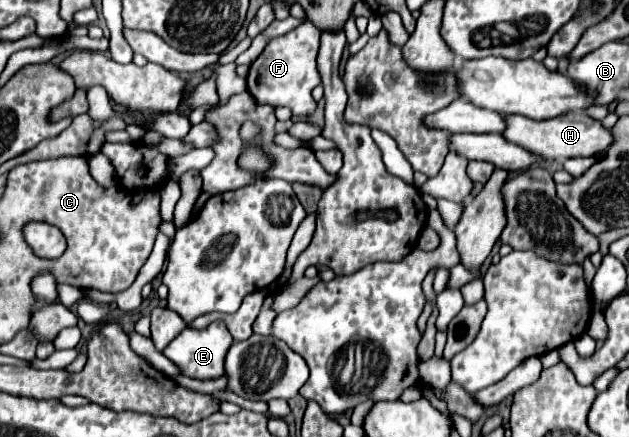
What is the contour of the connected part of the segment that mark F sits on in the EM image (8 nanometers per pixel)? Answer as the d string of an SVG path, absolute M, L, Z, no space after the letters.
M308 21L300 23L290 33L268 41L262 55L250 67L248 79L248 93L256 99L258 105L270 107L288 107L296 117L310 117L316 109L316 101L312 99L310 91L320 85L318 69L316 69L316 55L320 47L320 35L314 31L314 25Z

